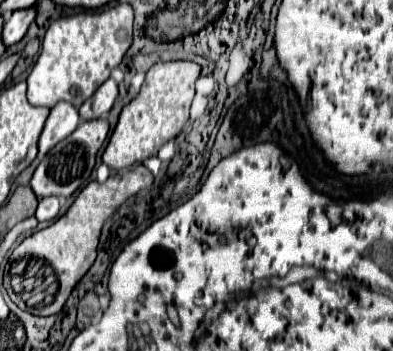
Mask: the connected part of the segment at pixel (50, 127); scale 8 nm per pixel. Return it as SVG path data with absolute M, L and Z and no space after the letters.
M57 103L47 121L45 121L45 129L41 133L39 139L39 153L45 155L49 149L53 149L59 141L63 141L65 137L69 137L75 129L79 127L79 113L73 105L69 103Z

